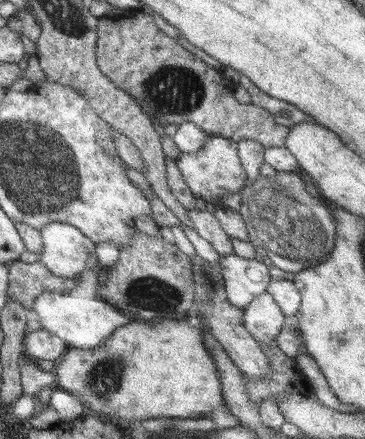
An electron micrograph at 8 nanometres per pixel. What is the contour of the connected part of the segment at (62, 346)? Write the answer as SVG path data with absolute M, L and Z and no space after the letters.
M45 329L26 333L24 337L24 356L32 360L58 360L67 351L66 342Z

